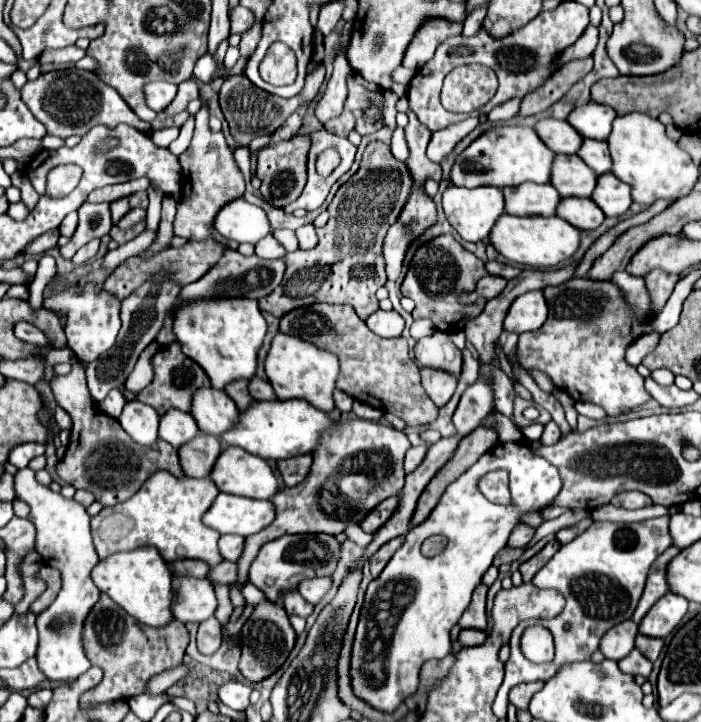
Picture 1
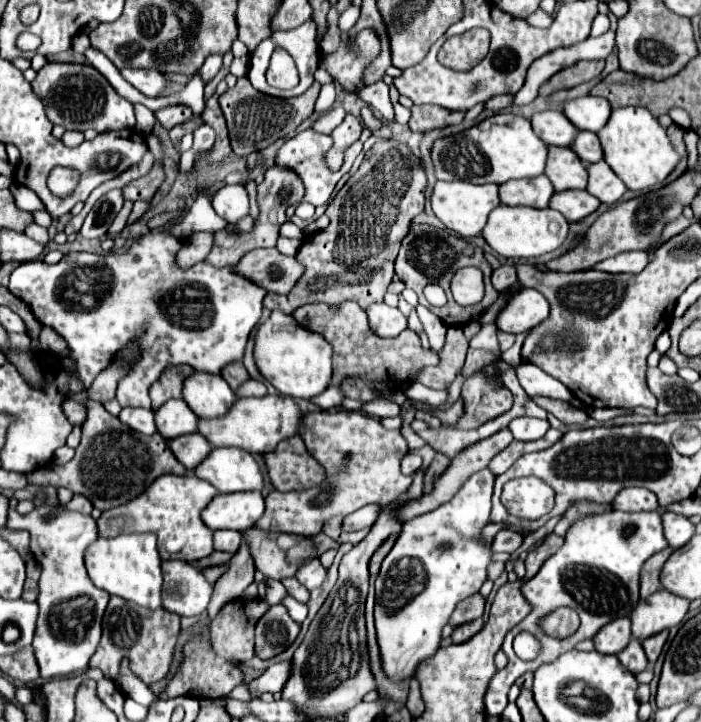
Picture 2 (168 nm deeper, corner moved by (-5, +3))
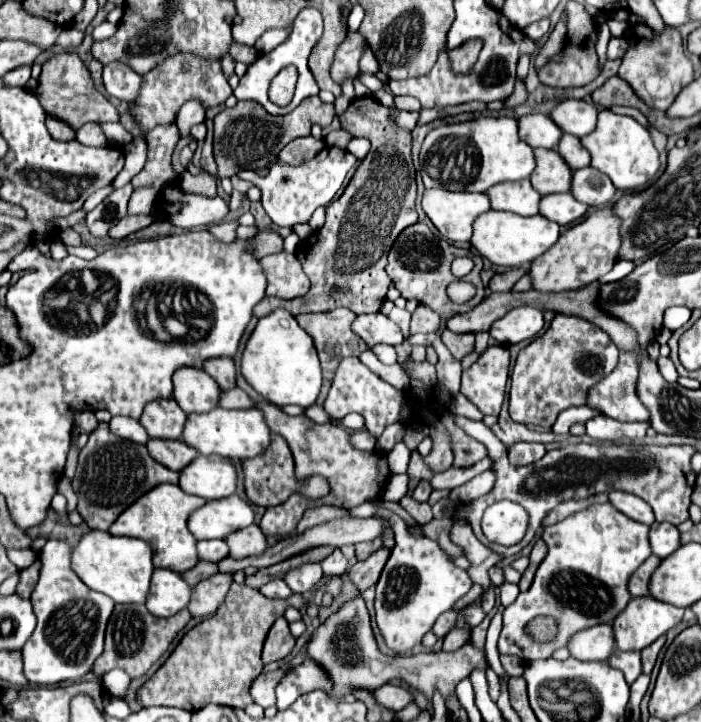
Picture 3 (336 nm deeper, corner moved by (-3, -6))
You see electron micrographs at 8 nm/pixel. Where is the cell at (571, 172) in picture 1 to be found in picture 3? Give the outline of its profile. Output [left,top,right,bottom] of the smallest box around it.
[531,148,573,196]

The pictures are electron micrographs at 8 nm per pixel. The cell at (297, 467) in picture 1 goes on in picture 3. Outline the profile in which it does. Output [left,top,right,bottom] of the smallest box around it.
[243,434,329,508]

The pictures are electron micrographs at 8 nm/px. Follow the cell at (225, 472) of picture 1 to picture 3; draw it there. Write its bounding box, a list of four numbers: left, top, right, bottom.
[179,456,237,500]

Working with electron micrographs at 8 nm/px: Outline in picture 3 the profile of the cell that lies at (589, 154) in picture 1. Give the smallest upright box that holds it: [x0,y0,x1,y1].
[557,134,591,170]

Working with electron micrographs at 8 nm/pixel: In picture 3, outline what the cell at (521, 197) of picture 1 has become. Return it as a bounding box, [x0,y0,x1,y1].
[487,180,541,216]

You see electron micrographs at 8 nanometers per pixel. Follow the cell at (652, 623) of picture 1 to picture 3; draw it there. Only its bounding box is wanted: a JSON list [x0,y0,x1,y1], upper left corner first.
[613,596,683,650]

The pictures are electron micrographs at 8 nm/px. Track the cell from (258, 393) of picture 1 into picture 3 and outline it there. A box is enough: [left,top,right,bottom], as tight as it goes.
[221,388,255,408]

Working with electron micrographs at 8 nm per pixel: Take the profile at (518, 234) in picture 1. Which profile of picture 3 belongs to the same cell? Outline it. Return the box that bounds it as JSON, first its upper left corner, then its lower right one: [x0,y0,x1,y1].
[471,210,559,268]

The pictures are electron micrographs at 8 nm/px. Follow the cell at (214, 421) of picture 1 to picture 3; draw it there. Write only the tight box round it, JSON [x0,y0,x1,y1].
[173,368,221,414]

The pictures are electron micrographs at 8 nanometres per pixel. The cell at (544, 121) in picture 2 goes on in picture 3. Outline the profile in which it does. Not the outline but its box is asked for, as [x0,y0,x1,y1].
[519,114,563,150]

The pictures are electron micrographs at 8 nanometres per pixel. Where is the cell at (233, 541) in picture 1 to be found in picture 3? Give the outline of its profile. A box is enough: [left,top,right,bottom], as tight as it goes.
[197,540,229,562]

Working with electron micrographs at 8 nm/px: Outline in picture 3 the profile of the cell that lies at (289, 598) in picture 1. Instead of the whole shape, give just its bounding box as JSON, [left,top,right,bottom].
[261,580,293,598]

